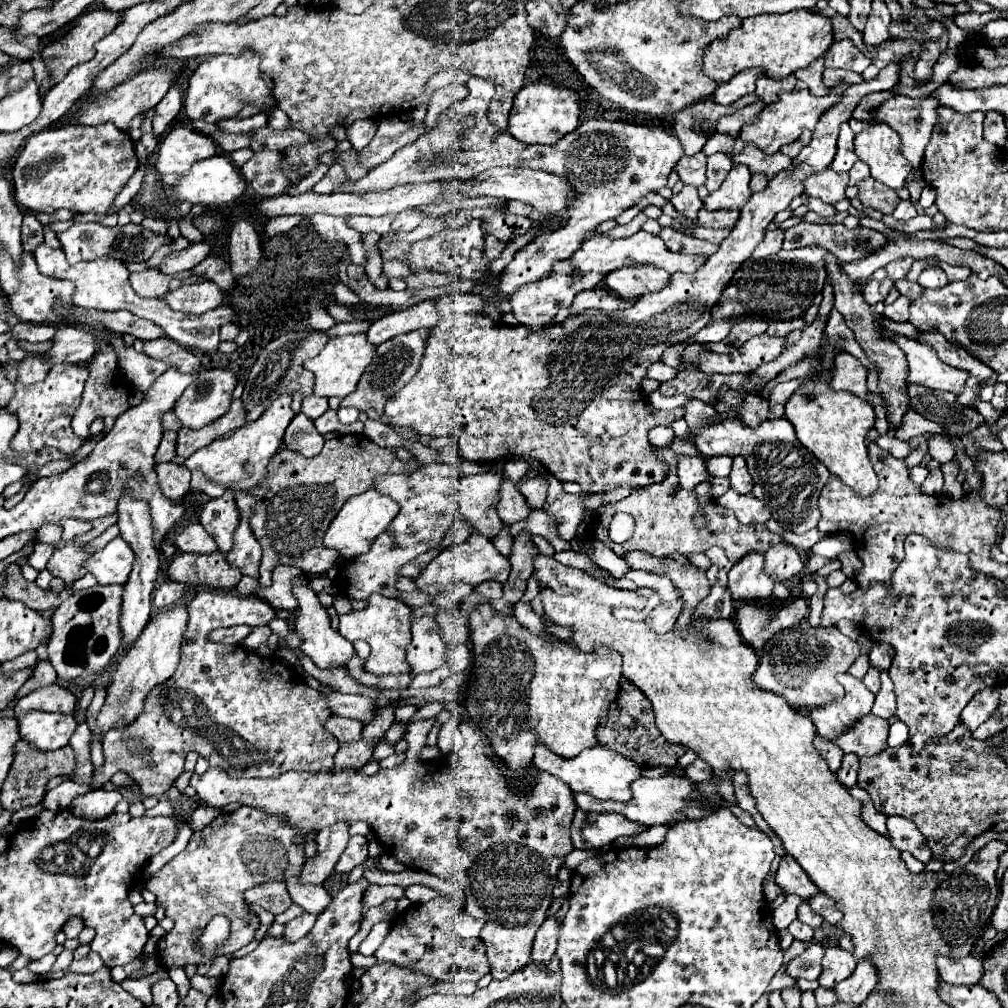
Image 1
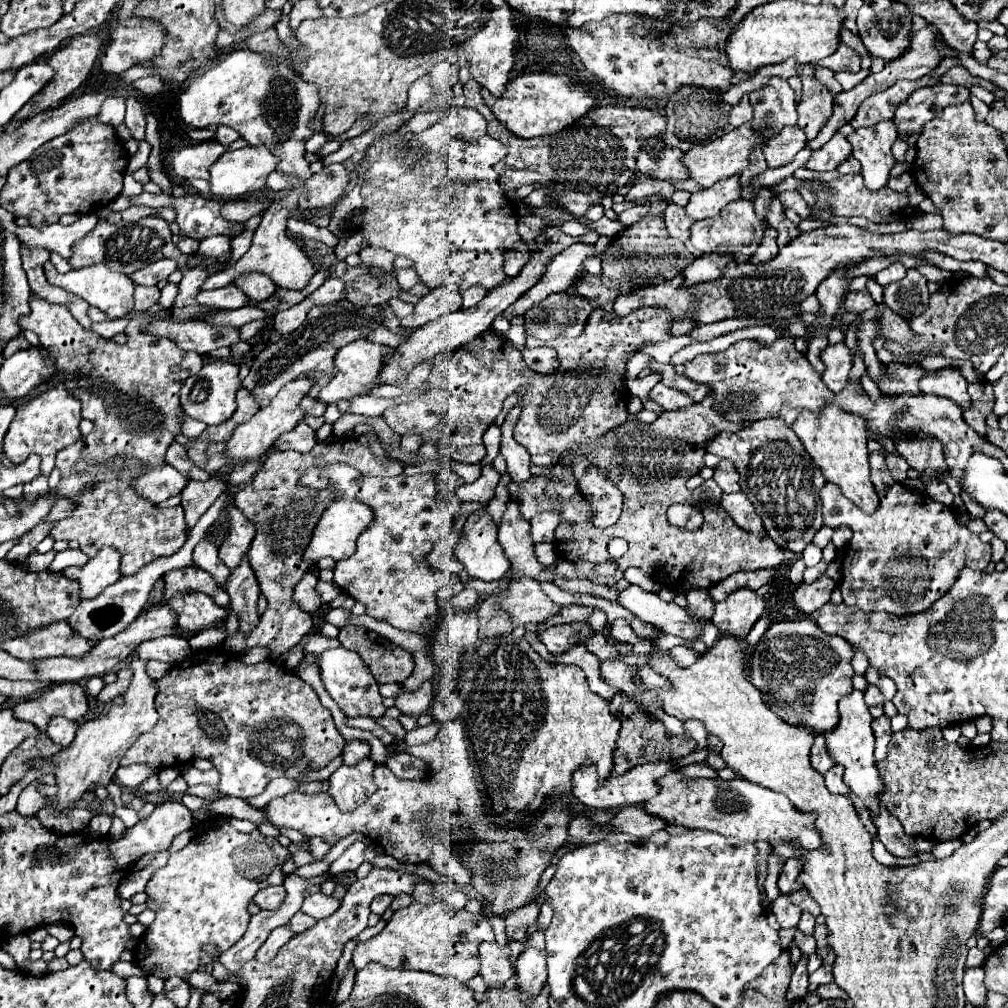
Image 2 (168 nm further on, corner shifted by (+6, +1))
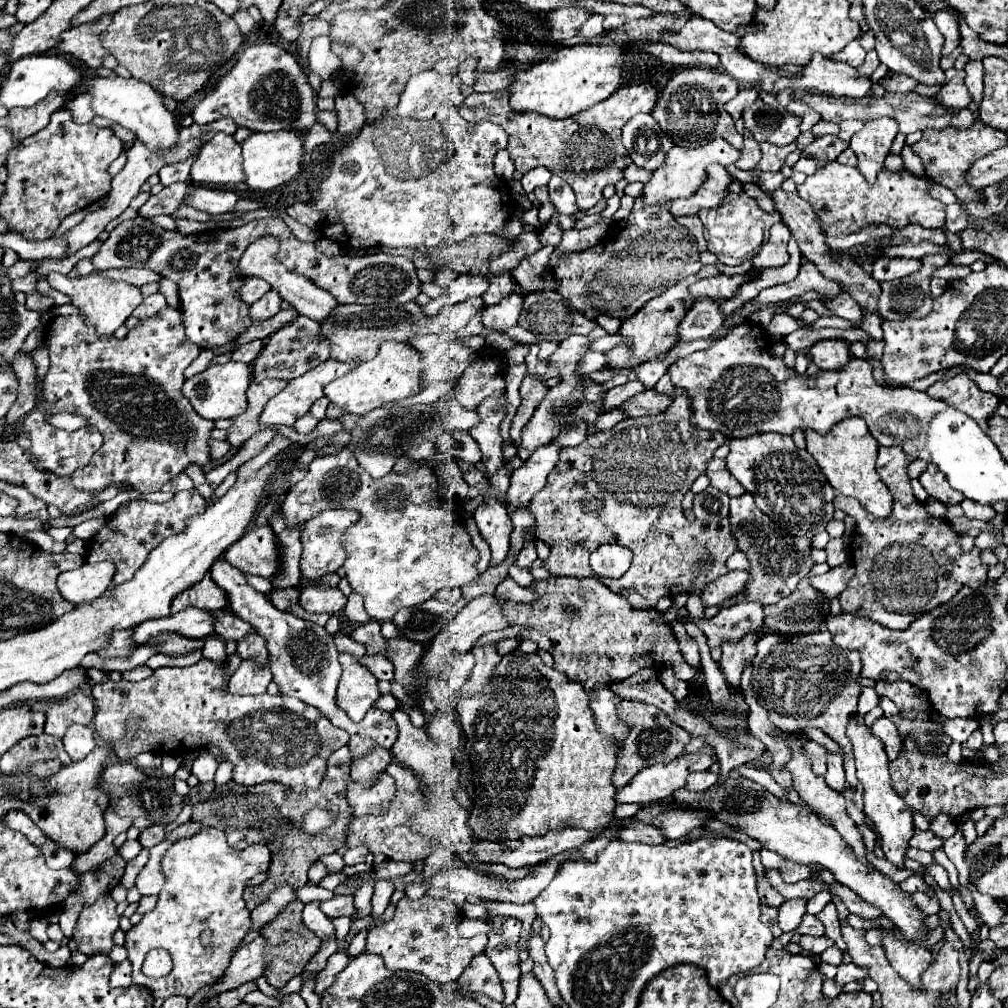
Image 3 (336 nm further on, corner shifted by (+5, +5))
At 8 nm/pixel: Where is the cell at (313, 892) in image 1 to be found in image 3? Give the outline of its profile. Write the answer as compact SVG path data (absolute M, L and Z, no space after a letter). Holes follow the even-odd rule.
M333 897L331 901L321 901L321 911L327 917L339 917L339 915L347 915L349 919L357 919L357 909L353 905L353 897Z

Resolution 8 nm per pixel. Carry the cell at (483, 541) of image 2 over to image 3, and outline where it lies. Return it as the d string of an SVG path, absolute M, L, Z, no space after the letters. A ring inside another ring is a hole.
M487 497L473 513L477 527L483 535L483 539L491 547L491 565L497 565L503 561L503 557L509 551L509 535L511 535L511 519L507 515L507 509L501 501L495 497Z

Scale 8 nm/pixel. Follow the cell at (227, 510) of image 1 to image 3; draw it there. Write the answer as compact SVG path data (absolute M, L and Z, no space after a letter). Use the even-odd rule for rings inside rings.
M251 527L237 543L233 543L225 551L225 561L239 569L245 575L261 575L261 577L275 577L275 569L279 569L279 561L275 557L279 555L279 545L275 545L275 533L271 533L271 527Z

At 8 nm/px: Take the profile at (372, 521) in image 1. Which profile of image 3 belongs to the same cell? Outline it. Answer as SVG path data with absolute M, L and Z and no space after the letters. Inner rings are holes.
M327 509L319 517L307 521L301 529L301 545L303 545L303 555L301 555L301 573L303 579L309 583L321 581L327 573L335 573L343 561L345 561L345 549L341 547L341 537L349 525L353 525L359 519L357 511L347 511L347 509Z

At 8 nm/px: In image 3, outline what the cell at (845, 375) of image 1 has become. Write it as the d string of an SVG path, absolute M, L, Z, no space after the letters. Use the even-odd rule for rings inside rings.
M823 339L817 341L811 349L809 349L809 357L813 363L817 363L819 369L825 371L835 371L847 365L847 361L851 359L849 353L849 345L841 339Z

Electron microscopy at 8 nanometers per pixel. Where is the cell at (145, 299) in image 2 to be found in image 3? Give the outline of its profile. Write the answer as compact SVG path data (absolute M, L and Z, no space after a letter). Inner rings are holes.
M155 293L155 295L149 295L143 299L143 303L133 311L133 315L137 319L147 319L147 317L155 317L155 313L159 313L159 309L163 309L167 303L165 303L165 297L161 293Z

